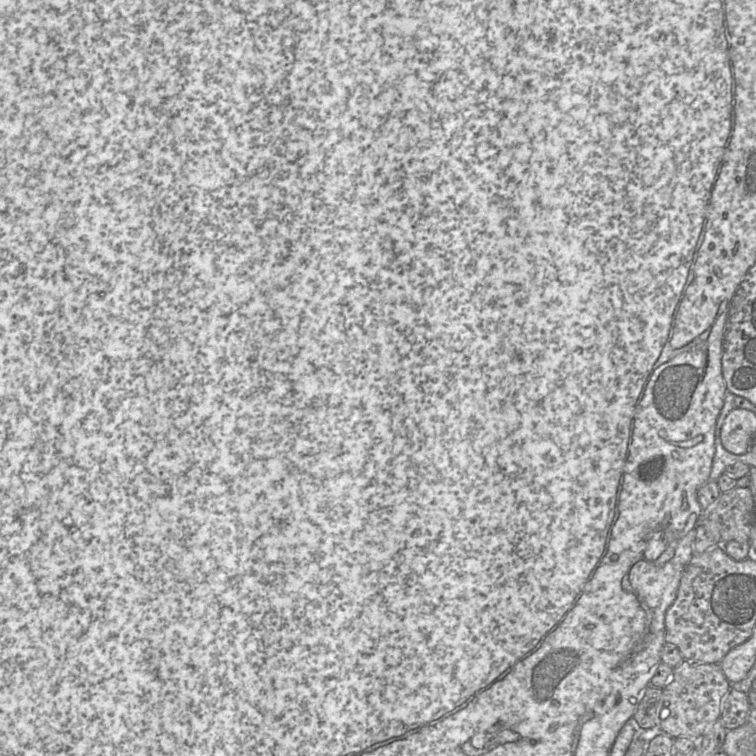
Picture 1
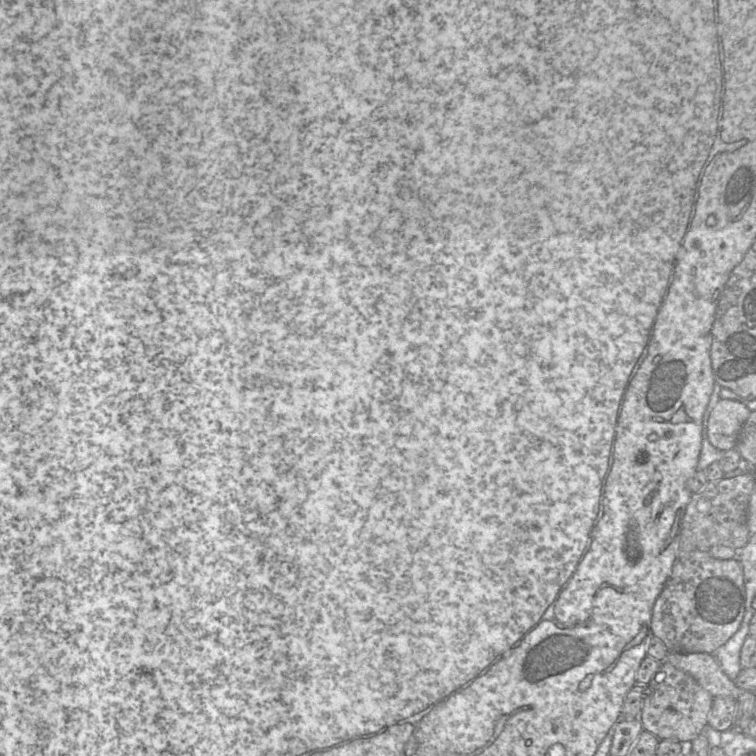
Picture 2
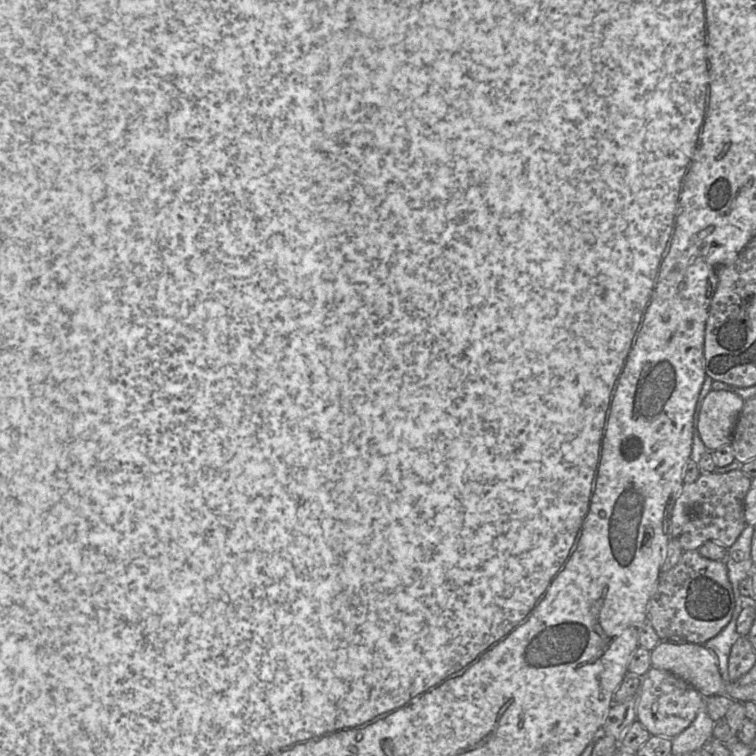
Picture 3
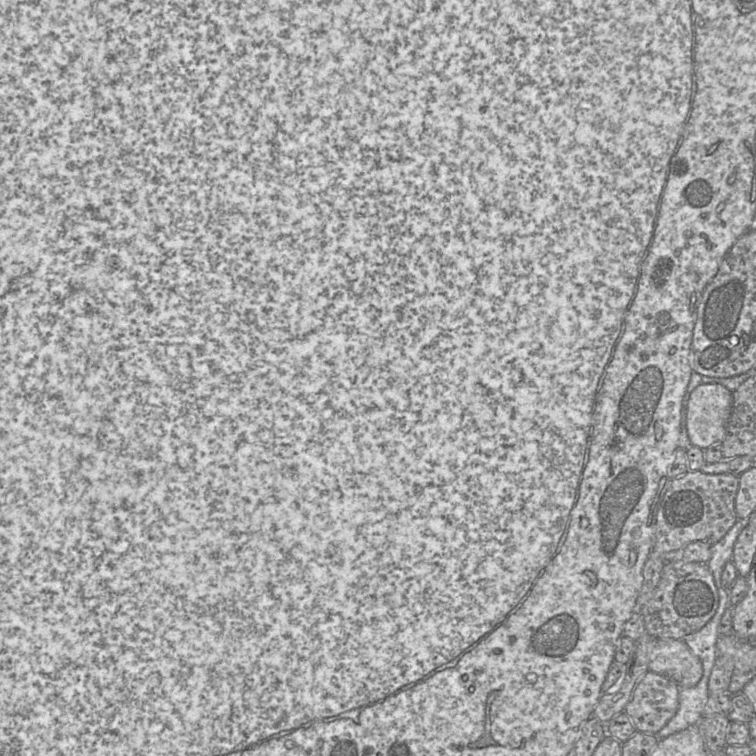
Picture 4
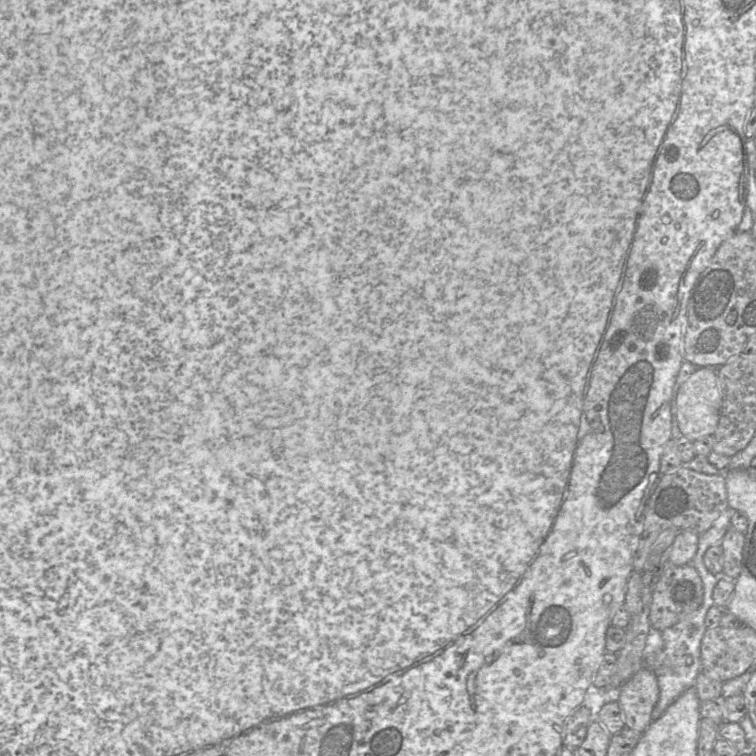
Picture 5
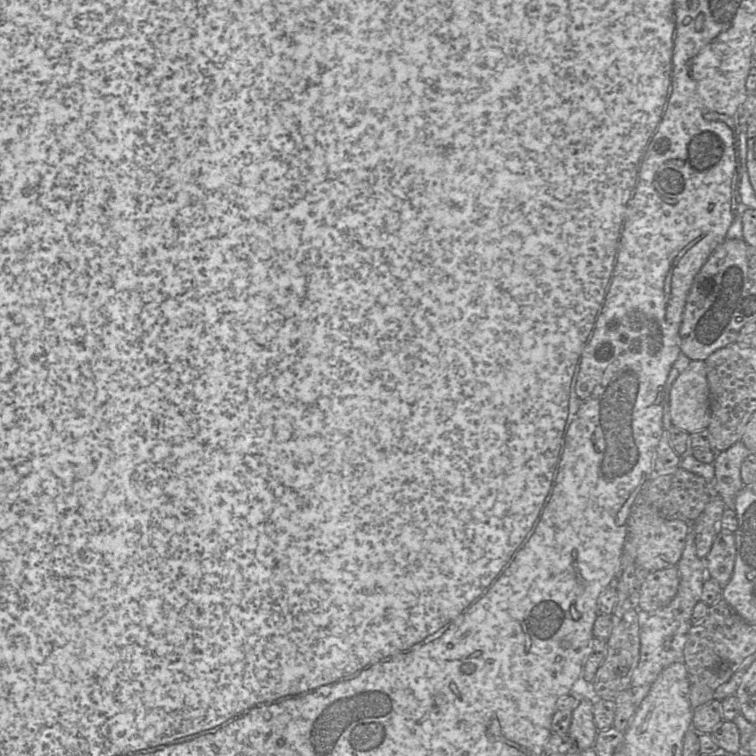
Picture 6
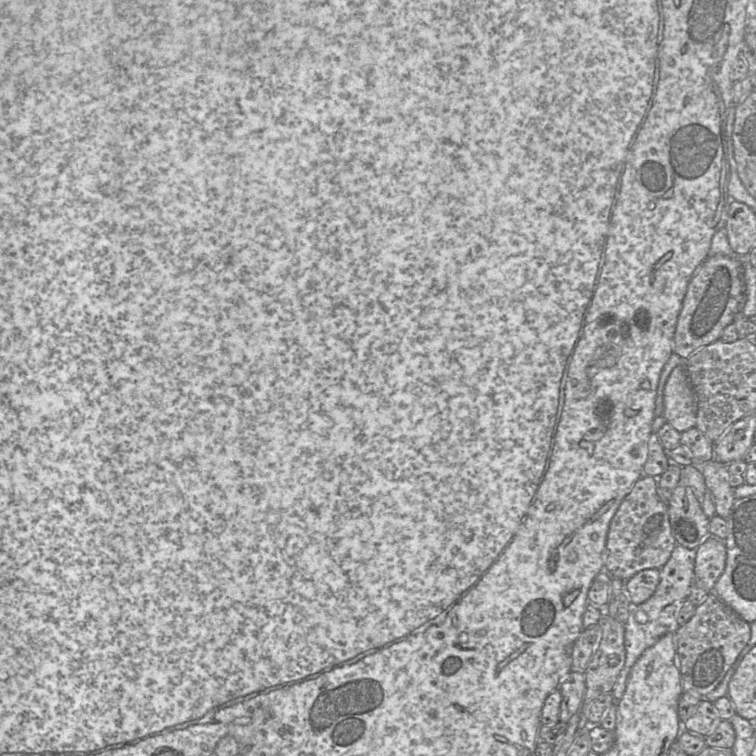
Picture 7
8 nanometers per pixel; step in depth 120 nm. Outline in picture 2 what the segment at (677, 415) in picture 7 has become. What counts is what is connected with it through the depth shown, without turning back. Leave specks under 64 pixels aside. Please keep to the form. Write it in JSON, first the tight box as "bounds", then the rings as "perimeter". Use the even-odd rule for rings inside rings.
{"bounds":[708,398,751,451],"perimeter":[[[721,398],[708,418],[708,439],[720,451],[737,445],[741,429],[751,411],[743,403]]]}

